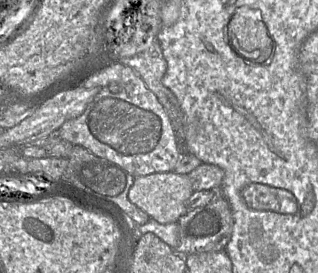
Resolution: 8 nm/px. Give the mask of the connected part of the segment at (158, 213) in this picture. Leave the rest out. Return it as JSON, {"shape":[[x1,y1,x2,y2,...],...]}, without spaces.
{"shape":[[173,171,159,172,135,177,128,192,128,199,151,219,160,224,169,224,177,222,188,211,187,200,193,192,188,174,177,174]]}

